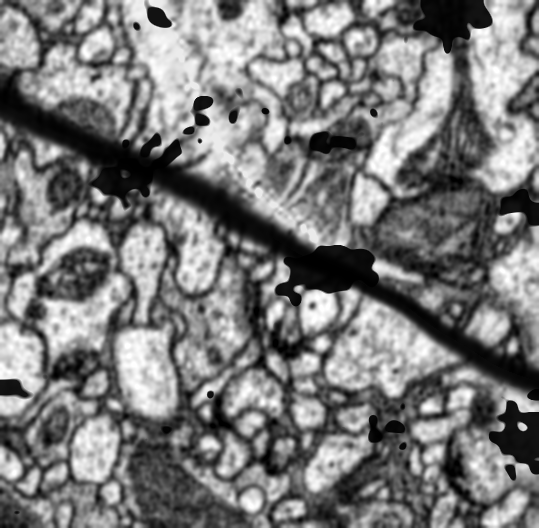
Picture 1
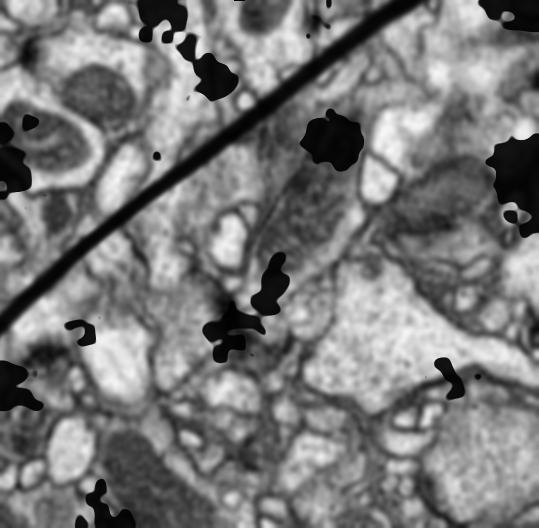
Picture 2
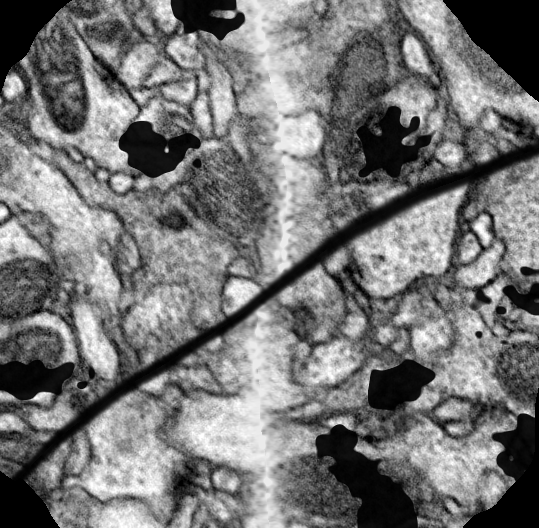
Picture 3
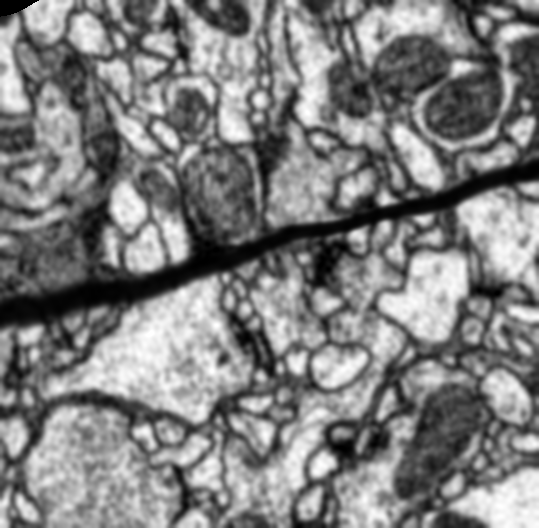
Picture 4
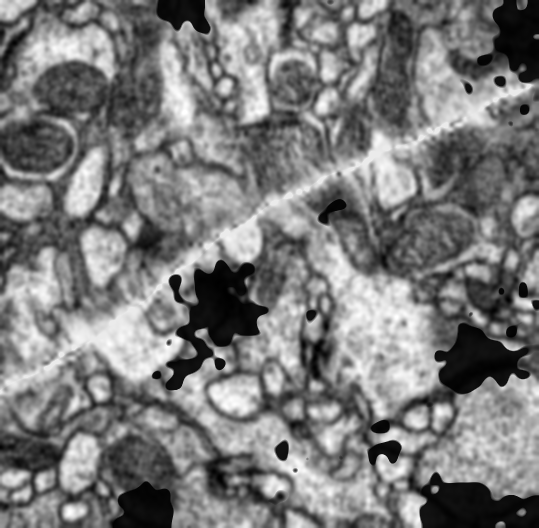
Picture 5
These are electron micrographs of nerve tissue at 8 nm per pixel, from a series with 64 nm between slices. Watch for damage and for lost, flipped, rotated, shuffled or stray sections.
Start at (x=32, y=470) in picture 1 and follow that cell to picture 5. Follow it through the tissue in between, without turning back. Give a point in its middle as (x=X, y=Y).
(x=24, y=496)

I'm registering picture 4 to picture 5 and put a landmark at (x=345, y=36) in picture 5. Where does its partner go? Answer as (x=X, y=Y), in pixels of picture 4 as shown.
(x=131, y=71)

